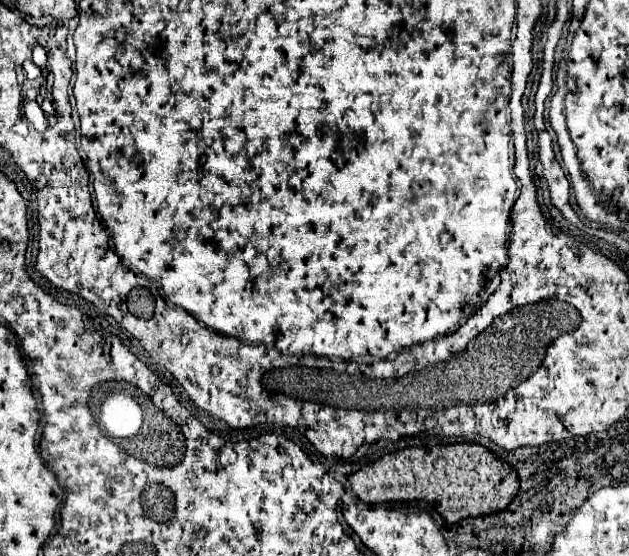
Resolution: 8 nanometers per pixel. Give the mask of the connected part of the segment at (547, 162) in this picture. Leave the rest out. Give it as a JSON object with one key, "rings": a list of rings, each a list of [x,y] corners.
{"rings":[[[542,129],[538,133],[538,155],[540,155],[540,163],[544,167],[544,177],[548,181],[548,189],[550,189],[550,199],[552,205],[556,209],[560,209],[560,213],[576,227],[582,225],[582,219],[576,215],[576,211],[570,207],[568,203],[568,195],[570,195],[570,183],[562,171],[562,167],[558,165],[554,151],[552,151],[552,137],[546,133],[546,129]]]}

